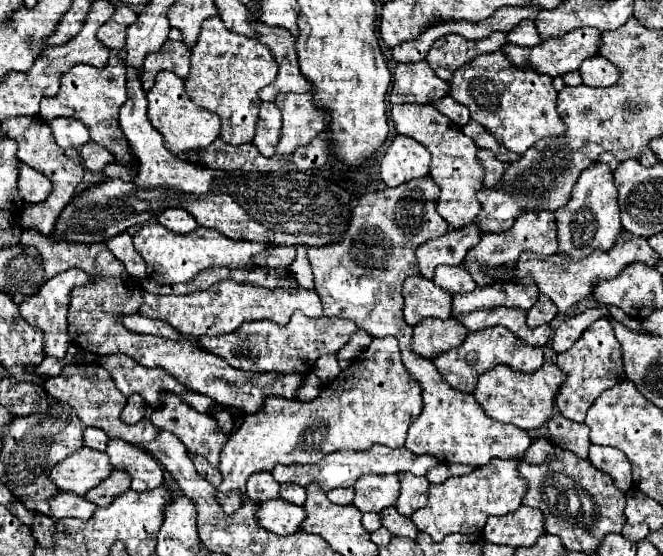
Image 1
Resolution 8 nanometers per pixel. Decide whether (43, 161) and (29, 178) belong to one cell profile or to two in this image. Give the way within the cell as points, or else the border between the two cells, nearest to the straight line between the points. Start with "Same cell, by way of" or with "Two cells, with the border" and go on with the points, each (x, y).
Two cells, with the border (21, 162), (29, 165), (32, 169), (36, 169), (42, 175), (49, 177), (53, 183), (51, 195), (42, 205), (26, 205)

